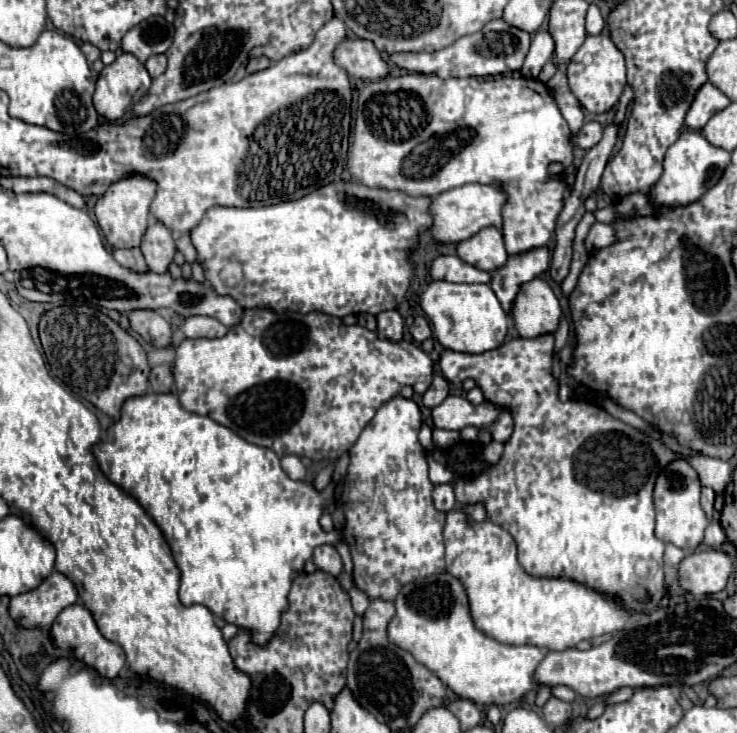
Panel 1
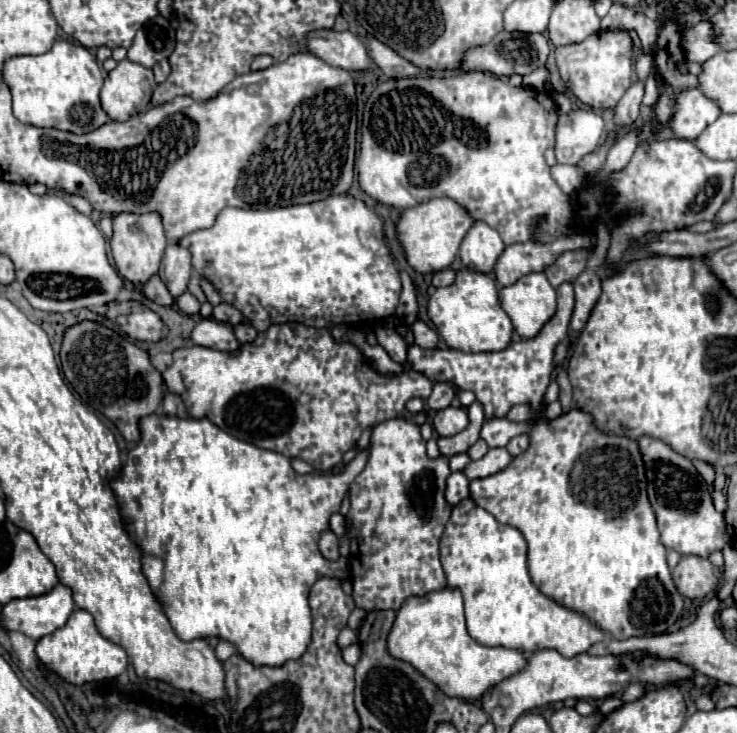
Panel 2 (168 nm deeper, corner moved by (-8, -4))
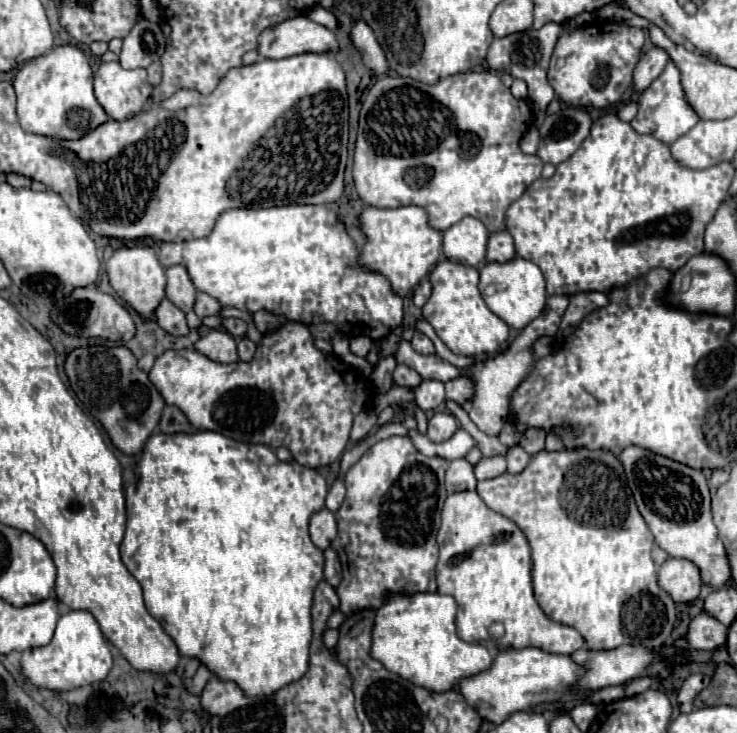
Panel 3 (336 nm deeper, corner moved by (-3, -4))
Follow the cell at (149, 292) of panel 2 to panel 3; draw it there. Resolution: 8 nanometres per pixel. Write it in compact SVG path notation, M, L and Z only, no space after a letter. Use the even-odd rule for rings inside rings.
M167 298L157 308L157 324L173 336L187 336L189 334L185 314L179 312L179 308L175 308L175 304L171 304Z

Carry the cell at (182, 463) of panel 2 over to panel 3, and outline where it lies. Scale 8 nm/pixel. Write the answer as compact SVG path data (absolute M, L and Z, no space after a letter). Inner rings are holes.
M193 432L193 434L153 434L141 454L141 460L135 468L135 478L125 492L127 500L127 530L121 542L121 558L129 572L143 586L145 606L159 620L163 630L173 638L179 648L179 654L185 658L197 658L203 666L209 668L213 676L223 682L235 682L245 696L273 694L287 684L299 680L309 668L309 644L313 636L311 604L313 590L323 580L323 552L309 538L309 518L313 512L325 506L327 482L325 478L307 466L291 462L281 462L275 452L265 444L247 444L231 440L217 432Z

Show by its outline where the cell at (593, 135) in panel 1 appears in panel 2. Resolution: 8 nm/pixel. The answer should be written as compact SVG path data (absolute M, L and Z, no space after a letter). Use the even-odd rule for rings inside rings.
M574 110L570 114L560 116L560 124L556 128L556 158L560 164L578 164L582 156L594 152L604 134L604 120L594 110Z

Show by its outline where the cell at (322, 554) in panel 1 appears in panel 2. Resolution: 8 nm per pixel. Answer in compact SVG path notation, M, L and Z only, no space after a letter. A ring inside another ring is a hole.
M332 530L322 532L320 538L320 552L326 560L338 560L340 558L340 542Z

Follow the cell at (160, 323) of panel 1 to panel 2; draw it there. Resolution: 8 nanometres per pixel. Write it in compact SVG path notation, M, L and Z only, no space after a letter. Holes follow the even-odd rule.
M120 302L110 304L106 316L132 338L132 340L146 340L146 342L160 342L164 338L166 324L162 318L146 308L140 302Z

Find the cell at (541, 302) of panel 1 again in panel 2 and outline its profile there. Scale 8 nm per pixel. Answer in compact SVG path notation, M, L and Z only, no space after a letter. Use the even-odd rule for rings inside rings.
M544 272L528 274L516 284L500 288L500 302L522 338L534 338L556 314L556 290Z

